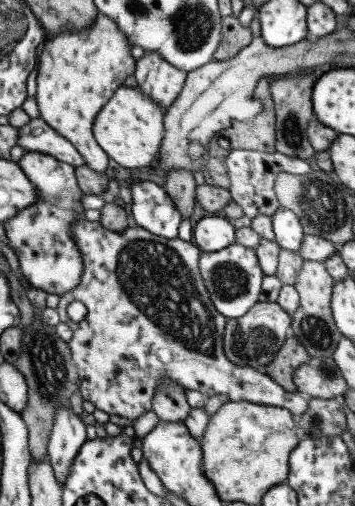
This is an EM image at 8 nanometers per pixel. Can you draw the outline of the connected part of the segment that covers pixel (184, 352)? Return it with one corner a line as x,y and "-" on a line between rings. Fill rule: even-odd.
76,219
71,224
69,232
71,232
71,236
73,236
74,244
76,245
80,255
82,272
76,288
72,288
72,290
68,290
68,292
64,292
62,293
62,296
59,296
56,311
58,312
60,322
66,324
66,326
71,330
71,337
67,342
67,347
70,350
70,355
72,355
76,374
79,376
78,389
80,391
80,396
84,401
93,404
94,408
99,411
105,412
106,414
114,414
114,416
119,416
121,420
127,420
133,423
143,412
150,410
151,398
154,394
156,383
162,377
166,377
169,381
178,383
183,388
184,392
197,390
206,398
214,396
214,394
226,394
229,398
228,401
232,402
246,401
247,403
252,404
263,404
270,405
271,407
285,408
286,410
289,410
292,415
301,415
305,413
305,410
307,409
307,397
304,397
298,391
288,392
286,389
278,386
278,384
276,384
269,376
266,376
261,369
238,367
226,359
226,354
222,351
221,341
224,326
226,326
226,318
218,315
212,302
210,302
210,297
208,297
206,289
204,289
204,283
202,282
202,277
200,276
197,265
197,260
201,250
196,245
182,241
178,239
178,237
167,239
163,236
152,234
139,226
135,228
126,227
121,231
111,231
110,229
104,228
99,221
91,222
86,219
-
70,302
81,302
84,307
86,307
86,316
82,318
81,322
71,322
68,319
68,316
66,315
66,307

